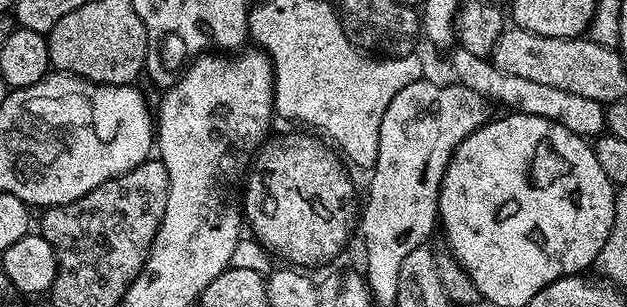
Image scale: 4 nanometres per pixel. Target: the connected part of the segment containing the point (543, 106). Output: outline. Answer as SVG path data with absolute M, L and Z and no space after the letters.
M456 46L451 55L451 71L458 82L463 83L475 93L481 93L489 101L495 99L504 103L504 108L520 115L545 117L557 125L565 125L569 133L584 137L598 137L604 134L607 125L607 107L593 101L593 97L581 97L581 93L569 93L569 89L557 89L553 85L540 85L537 81L528 81L513 73L501 73L486 55L469 53L469 49Z

